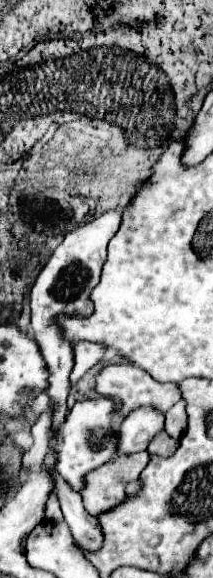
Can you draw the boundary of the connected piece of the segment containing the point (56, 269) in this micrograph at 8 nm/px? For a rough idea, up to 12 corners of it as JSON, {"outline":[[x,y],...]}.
{"outline":[[143,187],[71,231],[31,289],[49,369],[51,435],[67,417],[75,355],[59,315],[89,317],[107,243]]}

